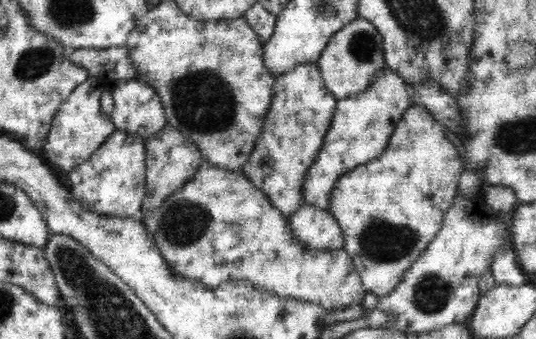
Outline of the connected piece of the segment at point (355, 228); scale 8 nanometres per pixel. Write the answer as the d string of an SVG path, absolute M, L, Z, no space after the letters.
M412 105L397 124L385 151L377 159L343 175L332 193L329 211L343 230L344 249L352 257L363 287L378 300L403 283L407 271L411 271L411 266L439 234L445 212L457 194L464 160L443 129L424 105Z

